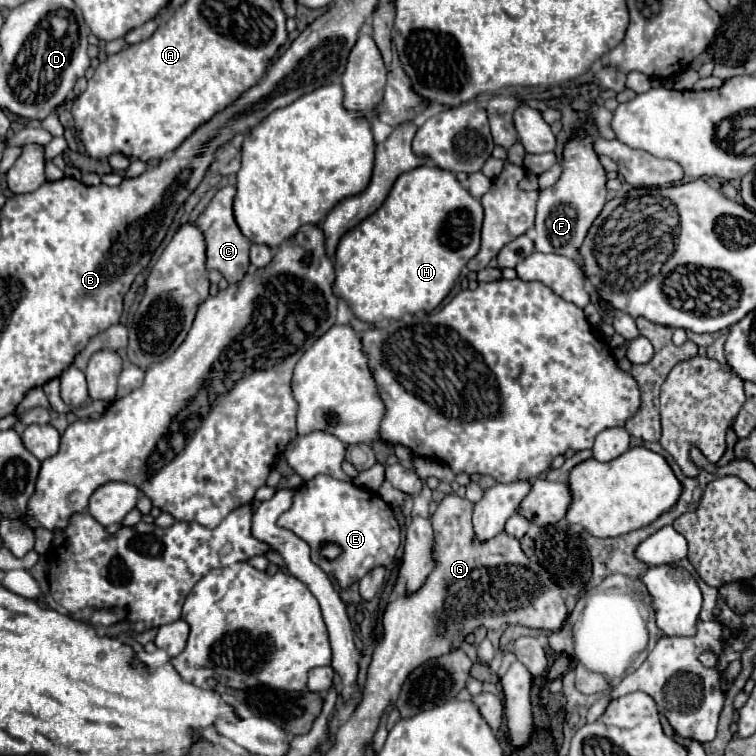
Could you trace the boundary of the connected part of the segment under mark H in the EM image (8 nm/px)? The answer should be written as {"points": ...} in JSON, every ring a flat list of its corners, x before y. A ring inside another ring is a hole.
{"points":[[423,165,409,173,403,173,395,181,381,209,341,237,335,255,333,293,349,305,351,313,359,321,371,325,383,319,401,319,409,313,433,311,449,295,467,261,477,255,481,241,481,223,481,201,471,197,451,171]]}

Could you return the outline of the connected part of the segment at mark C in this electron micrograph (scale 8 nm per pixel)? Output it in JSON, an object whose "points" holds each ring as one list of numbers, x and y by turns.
{"points":[[233,185,221,187,211,197,209,205,199,213,197,223,195,223,205,237,207,269,221,273,221,277,225,277,227,283,239,283,245,277,245,273,249,269,249,247,251,247,251,241,241,233,239,225,235,223,233,197,235,197,235,187]]}

